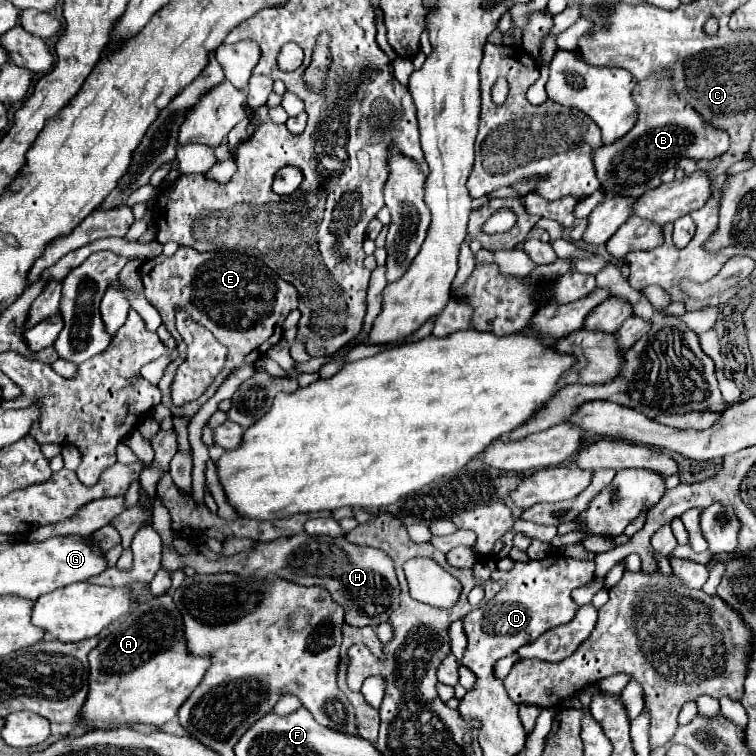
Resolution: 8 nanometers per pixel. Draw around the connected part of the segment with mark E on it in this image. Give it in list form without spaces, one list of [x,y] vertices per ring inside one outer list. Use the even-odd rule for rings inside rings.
[[[178,247],[174,255],[158,255],[150,261],[144,261],[140,265],[140,275],[144,283],[144,295],[146,299],[158,309],[162,323],[166,325],[168,333],[178,343],[178,359],[174,359],[158,383],[158,389],[162,391],[162,403],[172,411],[172,415],[194,415],[200,405],[204,405],[220,387],[220,383],[242,363],[246,363],[246,357],[252,351],[268,351],[272,345],[276,345],[282,339],[282,323],[288,317],[292,309],[298,307],[298,293],[294,285],[280,279],[270,267],[266,267],[262,261],[232,253],[232,251],[216,251],[216,253],[198,253],[190,247]],[[174,309],[184,309],[190,313],[190,317],[196,323],[202,323],[206,329],[214,333],[214,337],[228,347],[226,365],[220,371],[220,375],[214,379],[214,383],[206,389],[206,393],[182,407],[172,405],[170,401],[170,383],[174,379],[176,367],[182,361],[182,339],[174,327]]]

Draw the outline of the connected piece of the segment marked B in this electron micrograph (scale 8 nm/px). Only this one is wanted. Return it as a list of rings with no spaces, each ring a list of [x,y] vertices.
[[[658,75],[638,81],[634,89],[638,103],[638,123],[634,129],[612,145],[602,145],[594,151],[594,167],[602,189],[624,197],[638,197],[660,185],[660,175],[682,157],[714,159],[728,149],[726,133],[706,125],[700,115],[684,103],[678,95],[670,93],[670,77]]]

